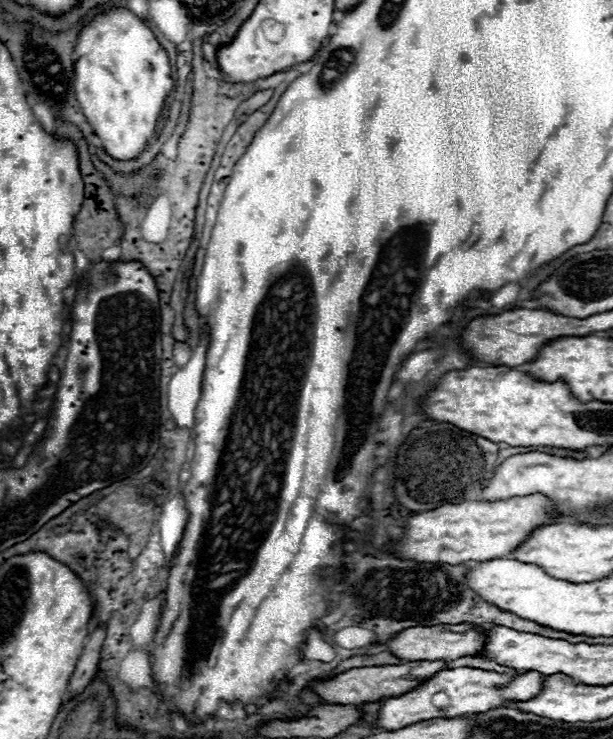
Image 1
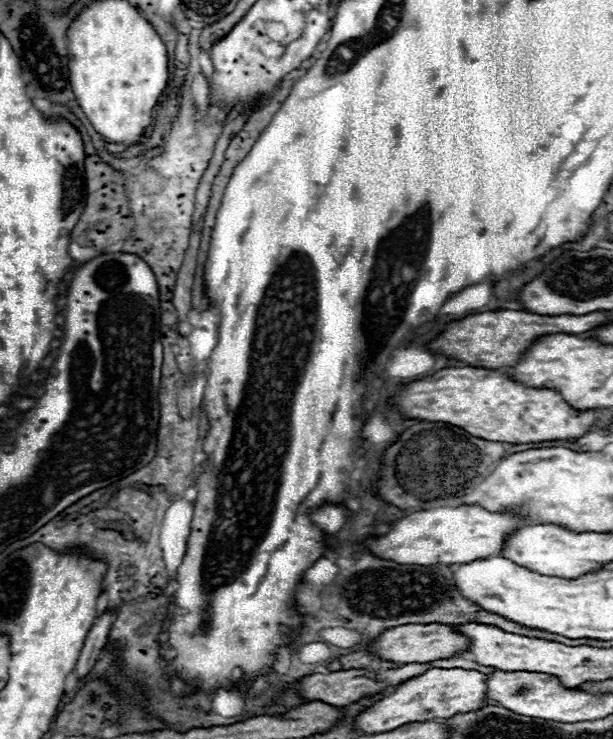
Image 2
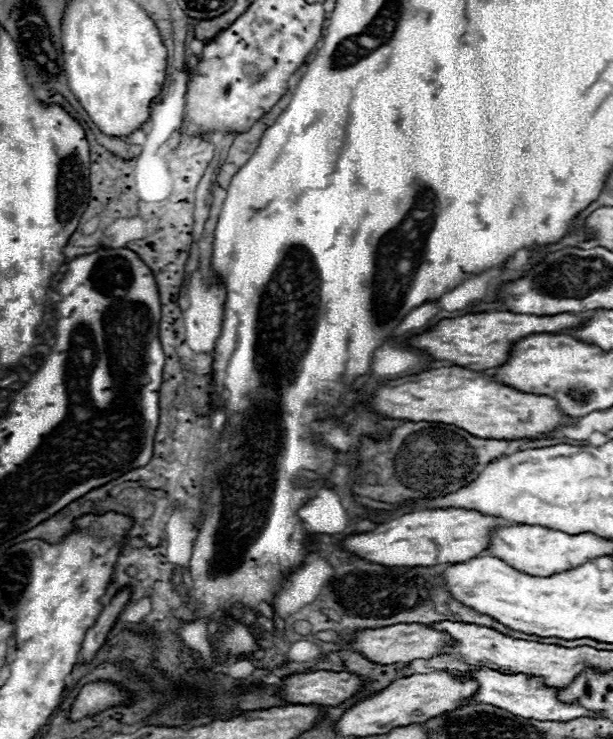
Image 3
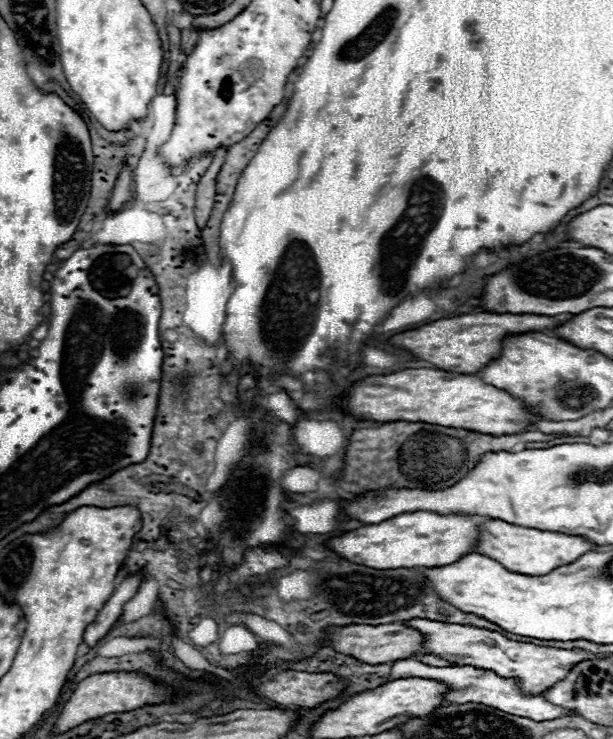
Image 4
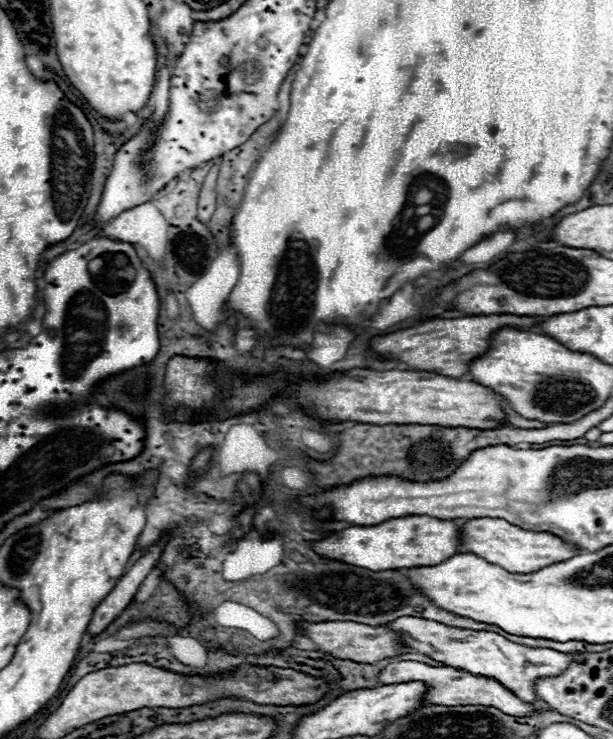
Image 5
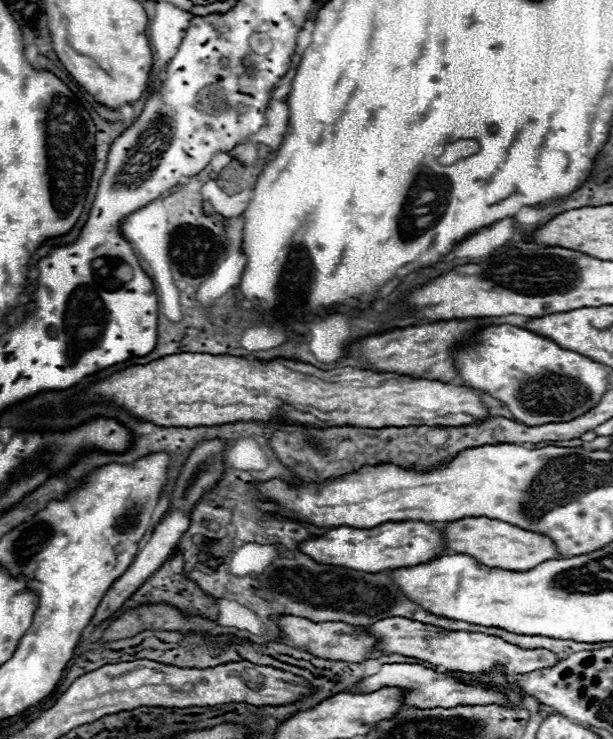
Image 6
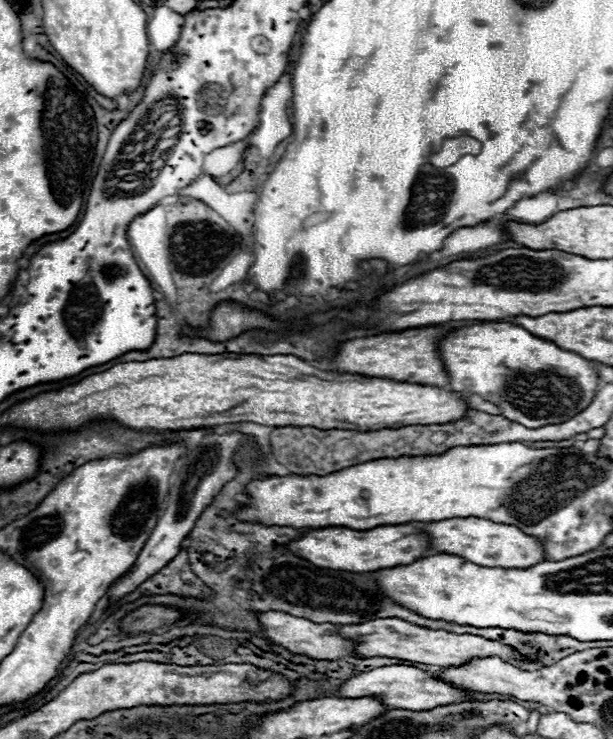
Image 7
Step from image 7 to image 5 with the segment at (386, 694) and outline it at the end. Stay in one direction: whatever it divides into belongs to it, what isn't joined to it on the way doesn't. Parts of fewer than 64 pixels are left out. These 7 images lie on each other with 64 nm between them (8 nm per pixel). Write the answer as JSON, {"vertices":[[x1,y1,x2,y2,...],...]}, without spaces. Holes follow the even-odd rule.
{"vertices":[[390,662,380,674,378,674,380,684,396,684,396,682,424,682,426,684,426,694,424,694,424,704,430,706,494,706,498,710,504,710,506,714,512,716,524,716,532,714,538,708,548,708,544,702,536,704,524,704,520,698,504,688,498,680,488,678,488,676,476,676,468,674,464,670,456,668,446,668,446,666,426,666,422,662]]}

